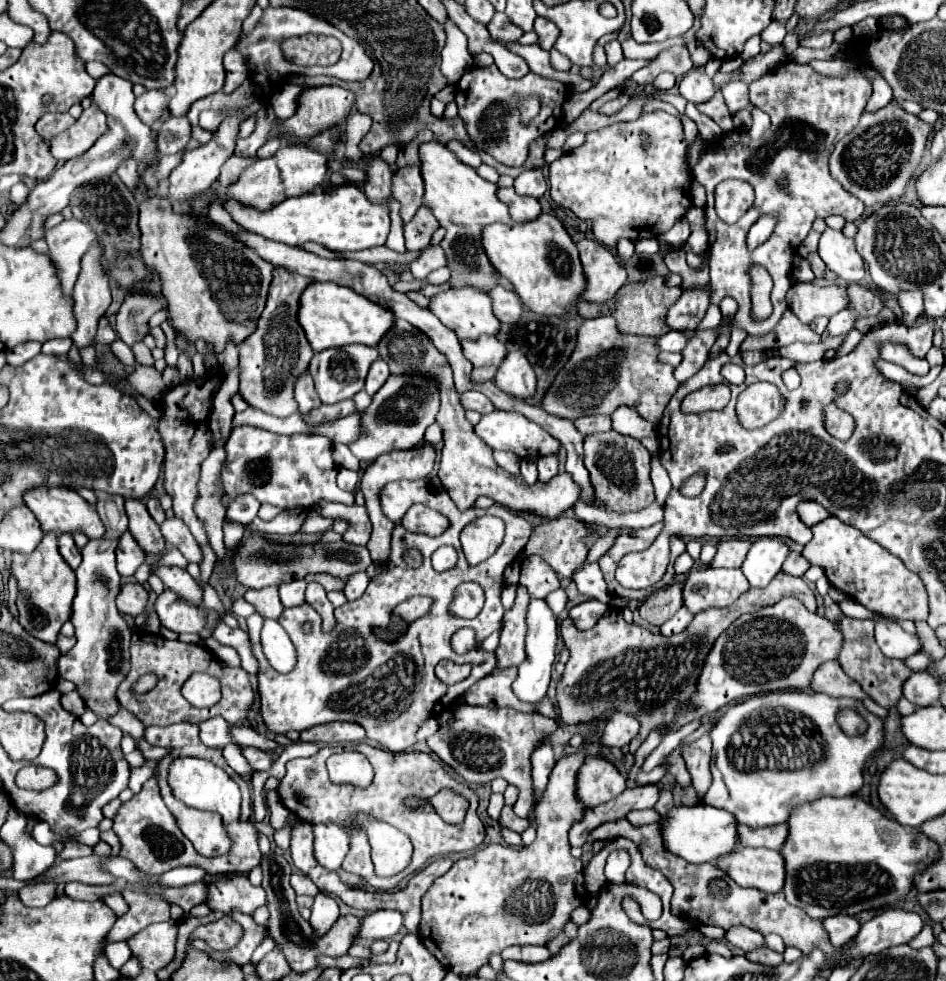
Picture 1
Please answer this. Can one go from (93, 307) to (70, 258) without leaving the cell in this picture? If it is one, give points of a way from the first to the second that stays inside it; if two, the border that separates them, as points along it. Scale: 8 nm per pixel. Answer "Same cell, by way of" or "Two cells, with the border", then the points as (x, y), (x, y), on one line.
Two cells, with the border (72, 300), (73, 290), (81, 270), (81, 259), (85, 256), (86, 253)

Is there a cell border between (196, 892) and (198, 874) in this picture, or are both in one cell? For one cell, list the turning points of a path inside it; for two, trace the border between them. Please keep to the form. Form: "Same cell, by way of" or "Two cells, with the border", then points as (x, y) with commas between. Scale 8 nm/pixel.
Two cells, with the border (156, 884), (162, 888), (178, 889), (185, 887), (185, 885), (191, 885), (191, 883), (197, 883), (197, 881), (209, 879)

